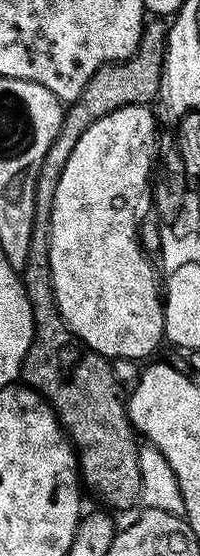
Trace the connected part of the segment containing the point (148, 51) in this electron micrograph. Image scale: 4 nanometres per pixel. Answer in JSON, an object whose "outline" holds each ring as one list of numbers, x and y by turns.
{"outline":[[144,22,138,49,120,63,107,63,97,69,79,98,64,110,61,129,53,145,49,145,49,153,45,153,37,173,35,225,39,229,35,230,31,238,31,259,21,272,23,288,29,297,35,322,35,336,23,362,22,382,42,395,55,410,59,424,77,452,82,486,86,490,88,487,104,503,104,508,115,507,116,512,132,510,136,506,134,503,140,502,141,465,140,444,135,443,137,432,127,416,125,391,123,395,119,379,111,368,114,367,112,360,83,344,67,327,67,322,59,312,51,280,51,264,47,261,49,235,43,229,51,226,57,181,61,181,61,173,65,173,65,161,69,161,69,153,73,153,77,141,81,141,81,133,117,109,135,104,151,105,155,98,160,98,168,28,159,23,162,22]]}

